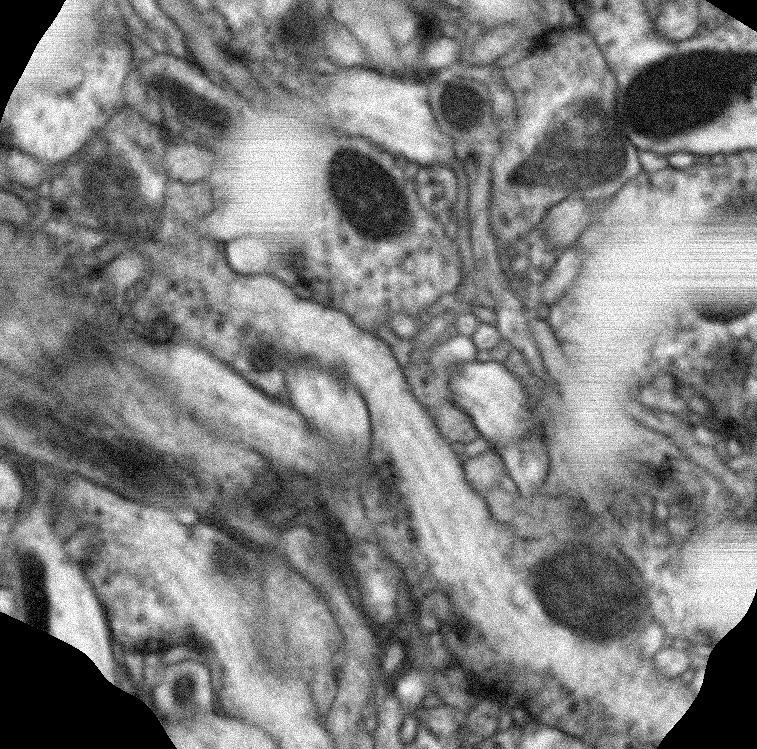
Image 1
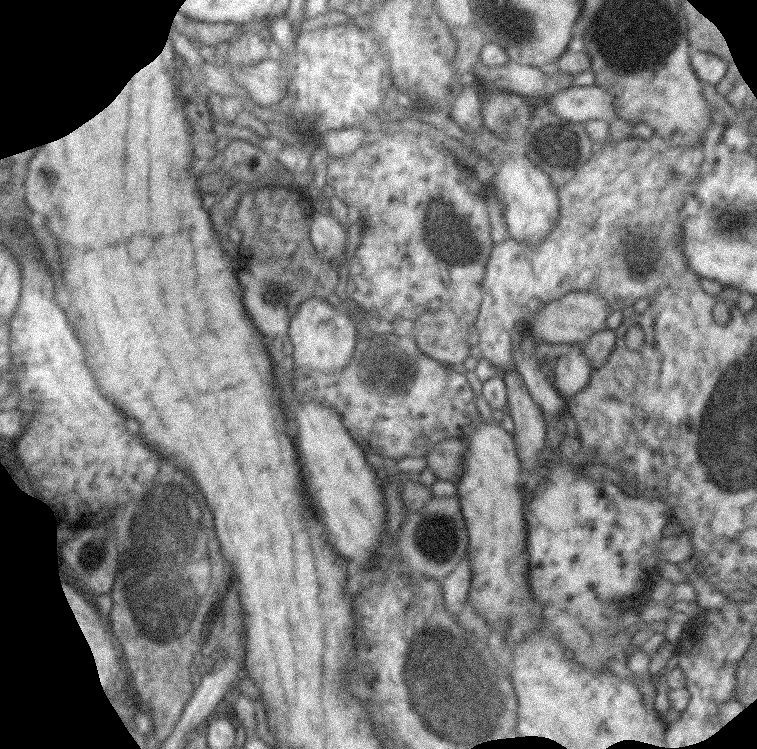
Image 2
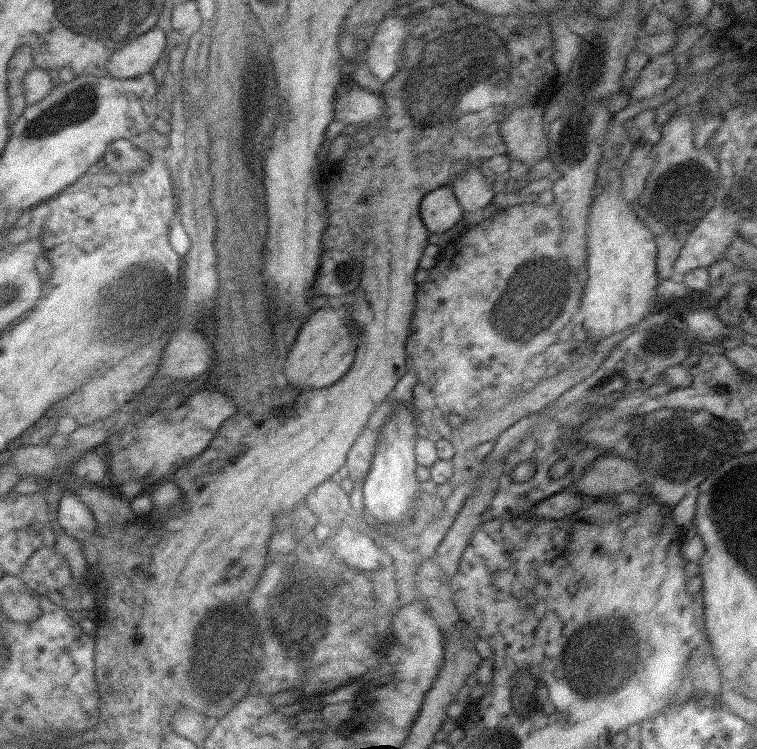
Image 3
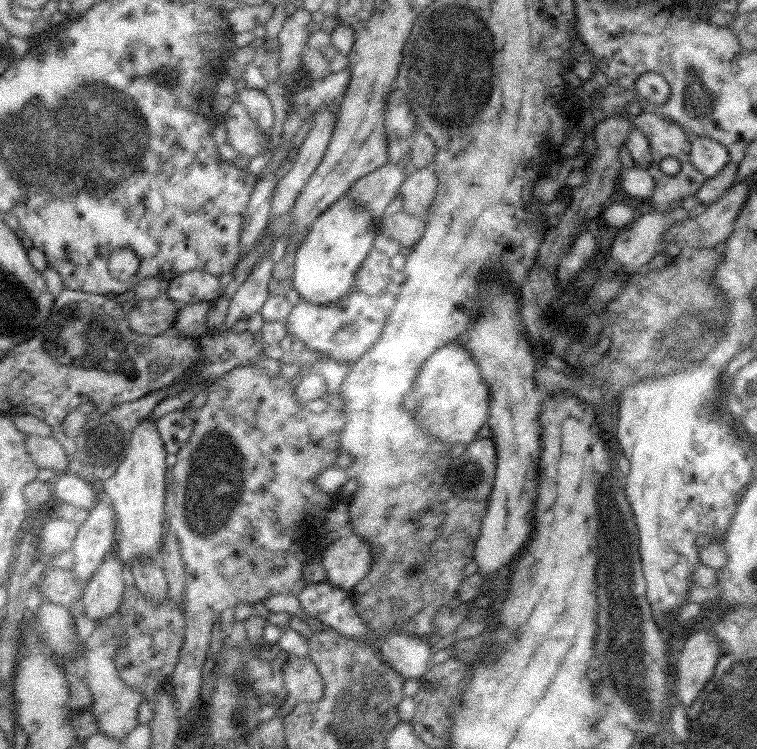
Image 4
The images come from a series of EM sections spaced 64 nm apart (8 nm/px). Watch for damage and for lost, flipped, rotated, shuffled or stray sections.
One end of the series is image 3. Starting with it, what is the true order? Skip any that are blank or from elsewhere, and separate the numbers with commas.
3, 1, 4, 2

